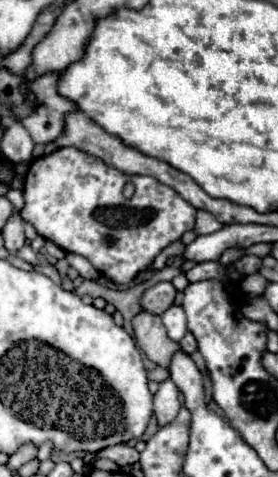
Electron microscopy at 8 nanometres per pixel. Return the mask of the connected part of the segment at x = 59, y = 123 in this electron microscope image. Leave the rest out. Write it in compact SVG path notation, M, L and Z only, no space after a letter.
M46 73L32 83L36 93L36 109L30 117L22 119L22 125L32 135L34 143L56 141L66 127L66 115L76 111L76 103L58 93L60 77L56 73Z

